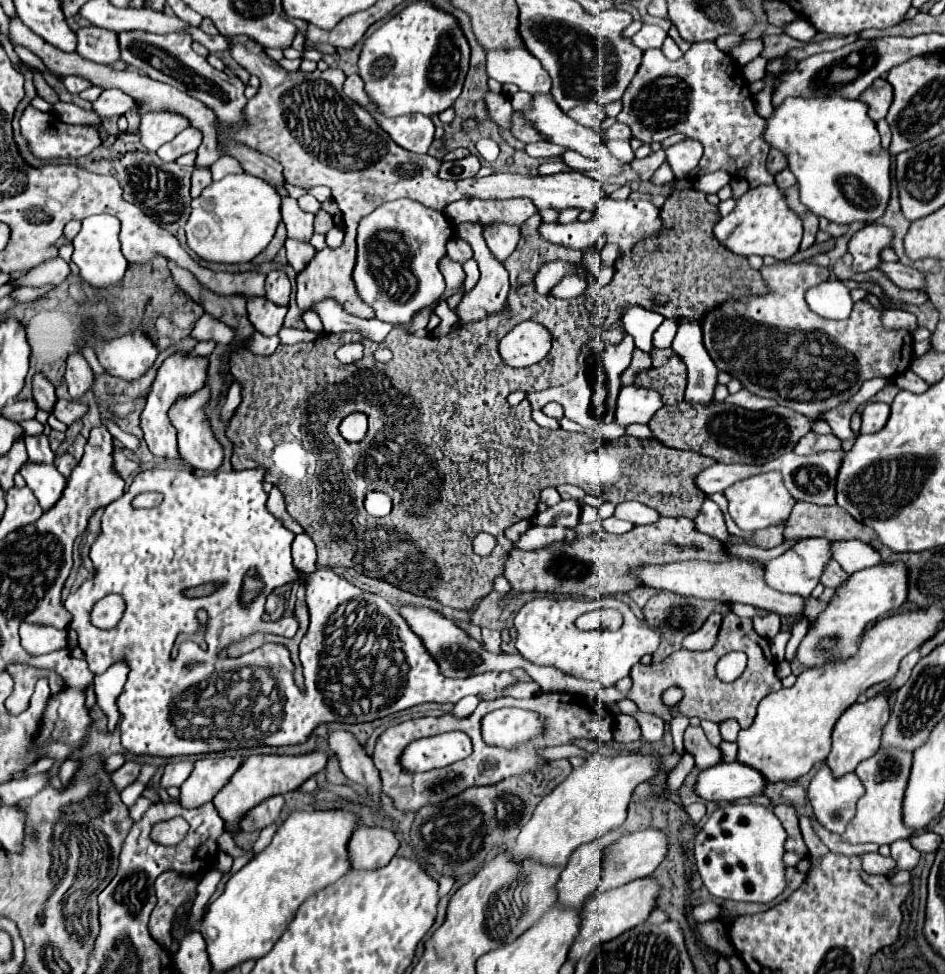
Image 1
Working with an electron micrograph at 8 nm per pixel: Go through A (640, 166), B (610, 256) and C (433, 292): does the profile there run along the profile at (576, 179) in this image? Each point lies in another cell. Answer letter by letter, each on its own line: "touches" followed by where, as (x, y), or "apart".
A: apart
B: touches (614, 245)
C: touches (356, 242)

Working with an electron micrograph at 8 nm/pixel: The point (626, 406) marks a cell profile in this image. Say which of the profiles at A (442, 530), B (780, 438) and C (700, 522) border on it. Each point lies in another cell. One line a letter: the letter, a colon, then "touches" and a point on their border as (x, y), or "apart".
A: touches (637, 423)
B: touches (654, 414)
C: apart

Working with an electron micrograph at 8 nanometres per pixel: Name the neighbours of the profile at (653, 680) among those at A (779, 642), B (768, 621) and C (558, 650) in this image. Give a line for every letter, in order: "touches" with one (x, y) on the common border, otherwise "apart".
A: touches (772, 652)
B: touches (758, 632)
C: touches (631, 667)

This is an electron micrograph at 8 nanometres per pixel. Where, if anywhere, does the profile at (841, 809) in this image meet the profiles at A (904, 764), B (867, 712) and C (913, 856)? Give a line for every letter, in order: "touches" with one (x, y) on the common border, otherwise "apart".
A: touches (857, 801)
B: touches (832, 772)
C: apart

